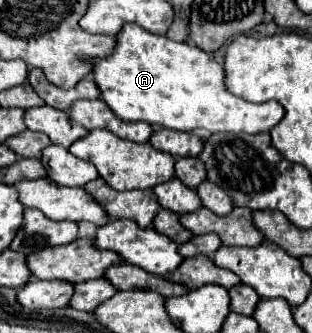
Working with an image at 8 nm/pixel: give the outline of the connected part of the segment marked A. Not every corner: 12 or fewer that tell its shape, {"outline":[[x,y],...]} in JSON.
{"outline":[[124,25],[94,81],[124,121],[268,133],[192,43]]}

